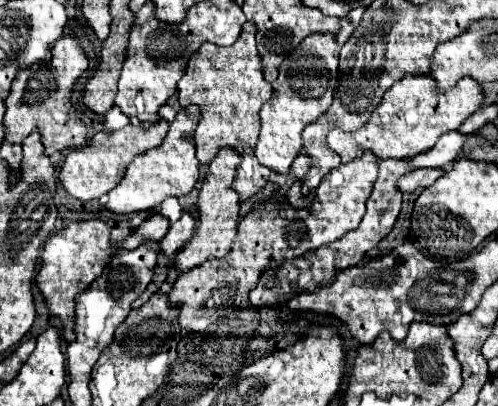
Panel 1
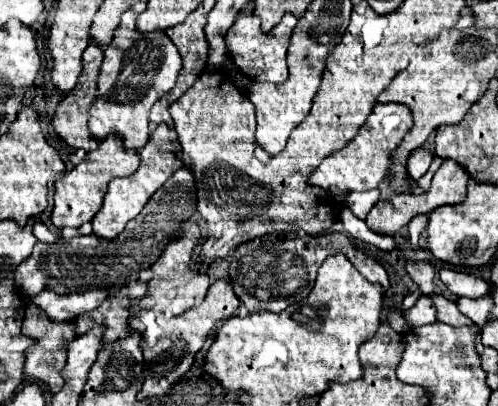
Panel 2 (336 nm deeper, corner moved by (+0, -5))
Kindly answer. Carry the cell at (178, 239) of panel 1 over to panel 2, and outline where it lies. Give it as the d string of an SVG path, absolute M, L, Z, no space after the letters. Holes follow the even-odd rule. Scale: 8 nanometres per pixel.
M140 281L132 282L120 289L117 294L109 296L97 310L82 314L75 320L75 336L83 336L93 326L103 326L103 344L123 340L129 330L129 306L135 299L142 299L147 291L147 284ZM85 320L85 322L83 322Z

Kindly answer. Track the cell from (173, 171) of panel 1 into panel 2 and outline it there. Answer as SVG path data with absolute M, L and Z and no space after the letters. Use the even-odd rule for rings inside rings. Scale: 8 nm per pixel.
M159 124L155 128L155 132L151 132L149 142L139 150L139 158L141 158L141 164L139 164L139 168L135 170L133 176L117 178L109 184L109 192L105 194L105 202L103 202L101 210L95 214L95 218L91 222L95 236L105 238L105 240L113 240L115 236L119 236L123 232L125 224L129 220L133 220L143 210L143 206L155 194L155 190L161 188L165 184L165 180L175 170L179 170L183 166L181 144L177 140L177 132L169 126L165 126L165 124Z

